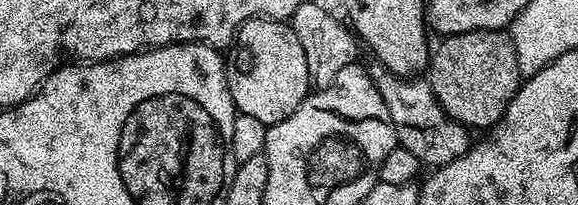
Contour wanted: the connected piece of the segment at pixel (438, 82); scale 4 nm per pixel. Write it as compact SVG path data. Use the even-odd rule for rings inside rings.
M482 28L481 30L469 30L468 32L462 32L461 34L453 34L452 36L444 36L438 41L440 44L434 45L433 51L429 56L429 83L433 94L437 98L437 102L442 108L447 111L447 115L453 117L459 124L464 124L468 130L476 130L475 128L483 128L482 130L490 130L495 127L496 124L502 120L505 110L511 104L511 99L517 94L519 85L521 83L521 73L517 66L517 50L513 46L510 35L506 31L497 28Z

